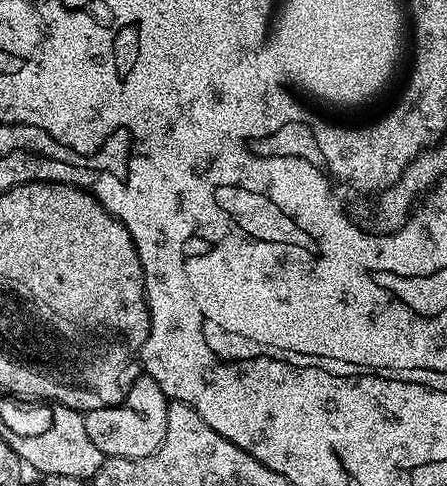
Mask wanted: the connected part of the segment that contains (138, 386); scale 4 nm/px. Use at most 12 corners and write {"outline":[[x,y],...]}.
{"outline":[[140,374],[120,406],[84,413],[106,457],[142,459],[167,434],[169,399]]}

